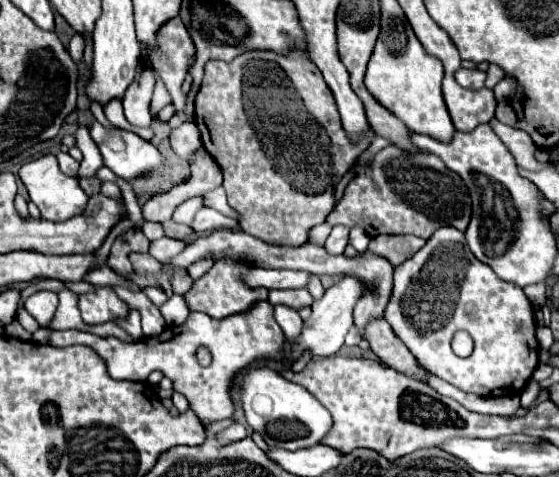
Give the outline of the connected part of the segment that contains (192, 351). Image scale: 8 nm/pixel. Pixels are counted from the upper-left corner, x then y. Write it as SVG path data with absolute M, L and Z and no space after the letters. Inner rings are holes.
M259 302L249 312L235 314L225 320L215 320L201 312L191 312L185 324L169 326L159 336L143 338L133 344L121 342L119 338L99 338L81 330L51 332L47 344L53 348L65 348L75 344L91 348L105 360L107 372L115 380L145 382L151 372L163 372L163 376L167 376L173 382L173 390L187 398L189 410L193 410L199 416L201 424L207 426L233 416L233 404L229 402L229 388L233 376L239 370L247 368L257 356L279 356L283 336L283 330L273 318L273 306L269 302ZM199 348L207 348L211 352L211 366L199 366Z

